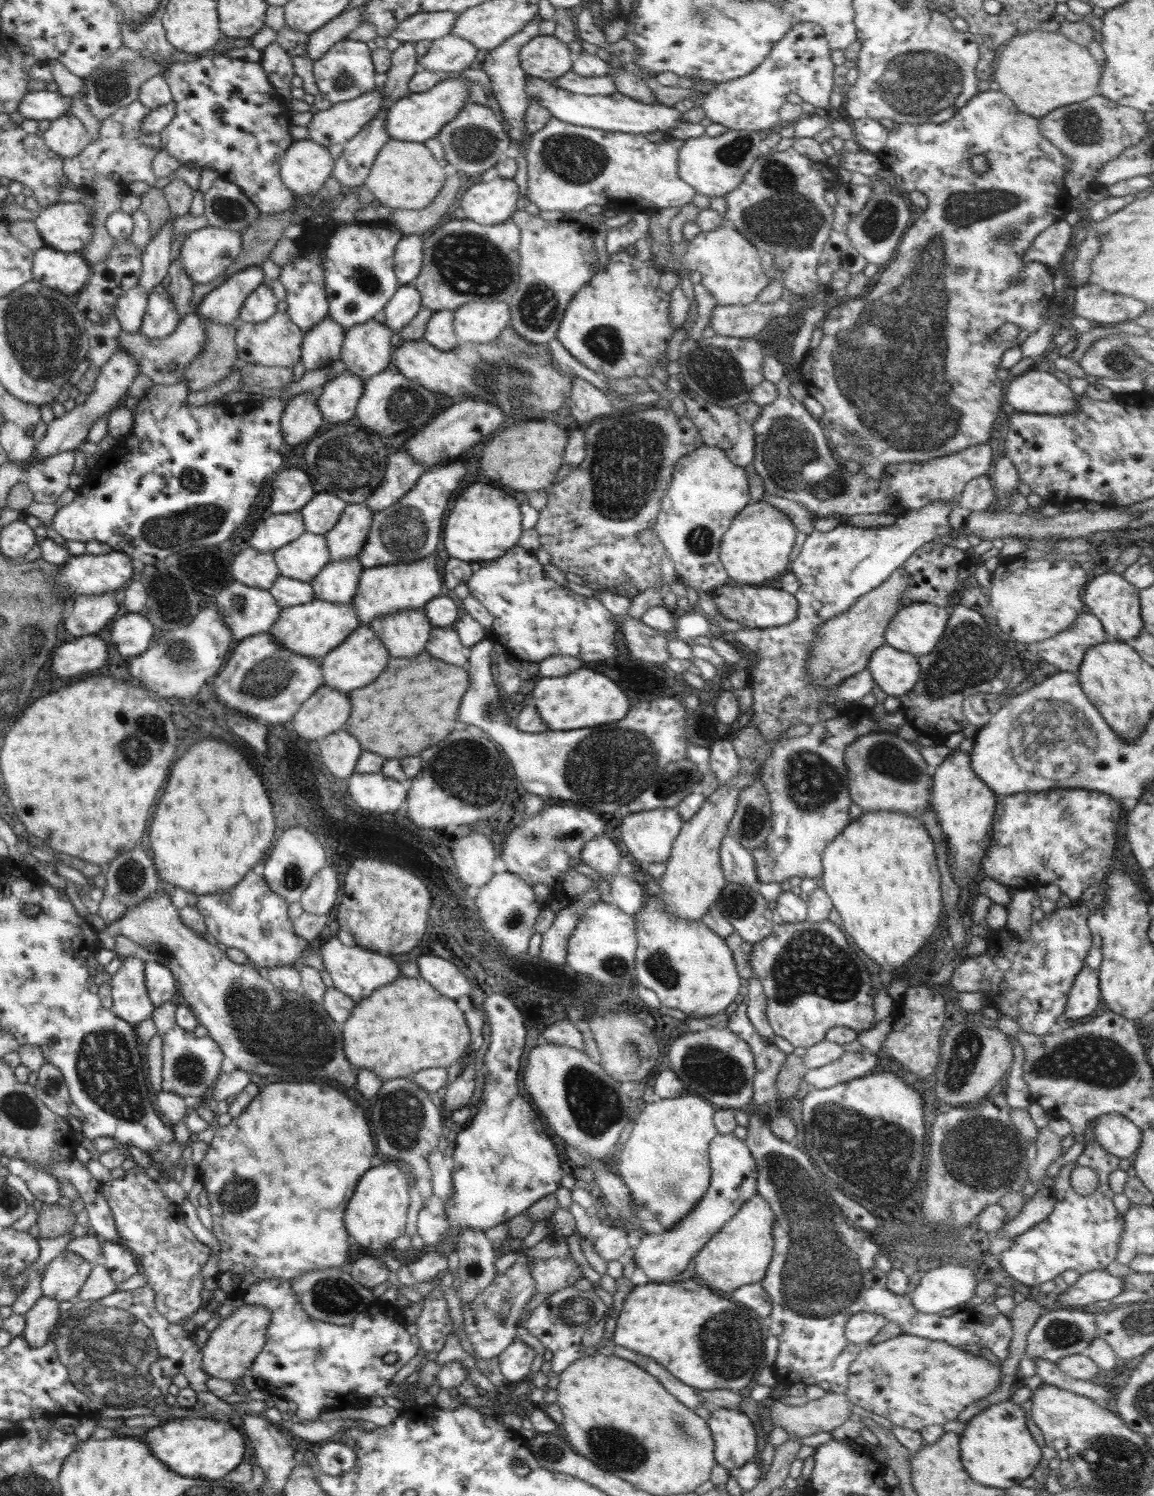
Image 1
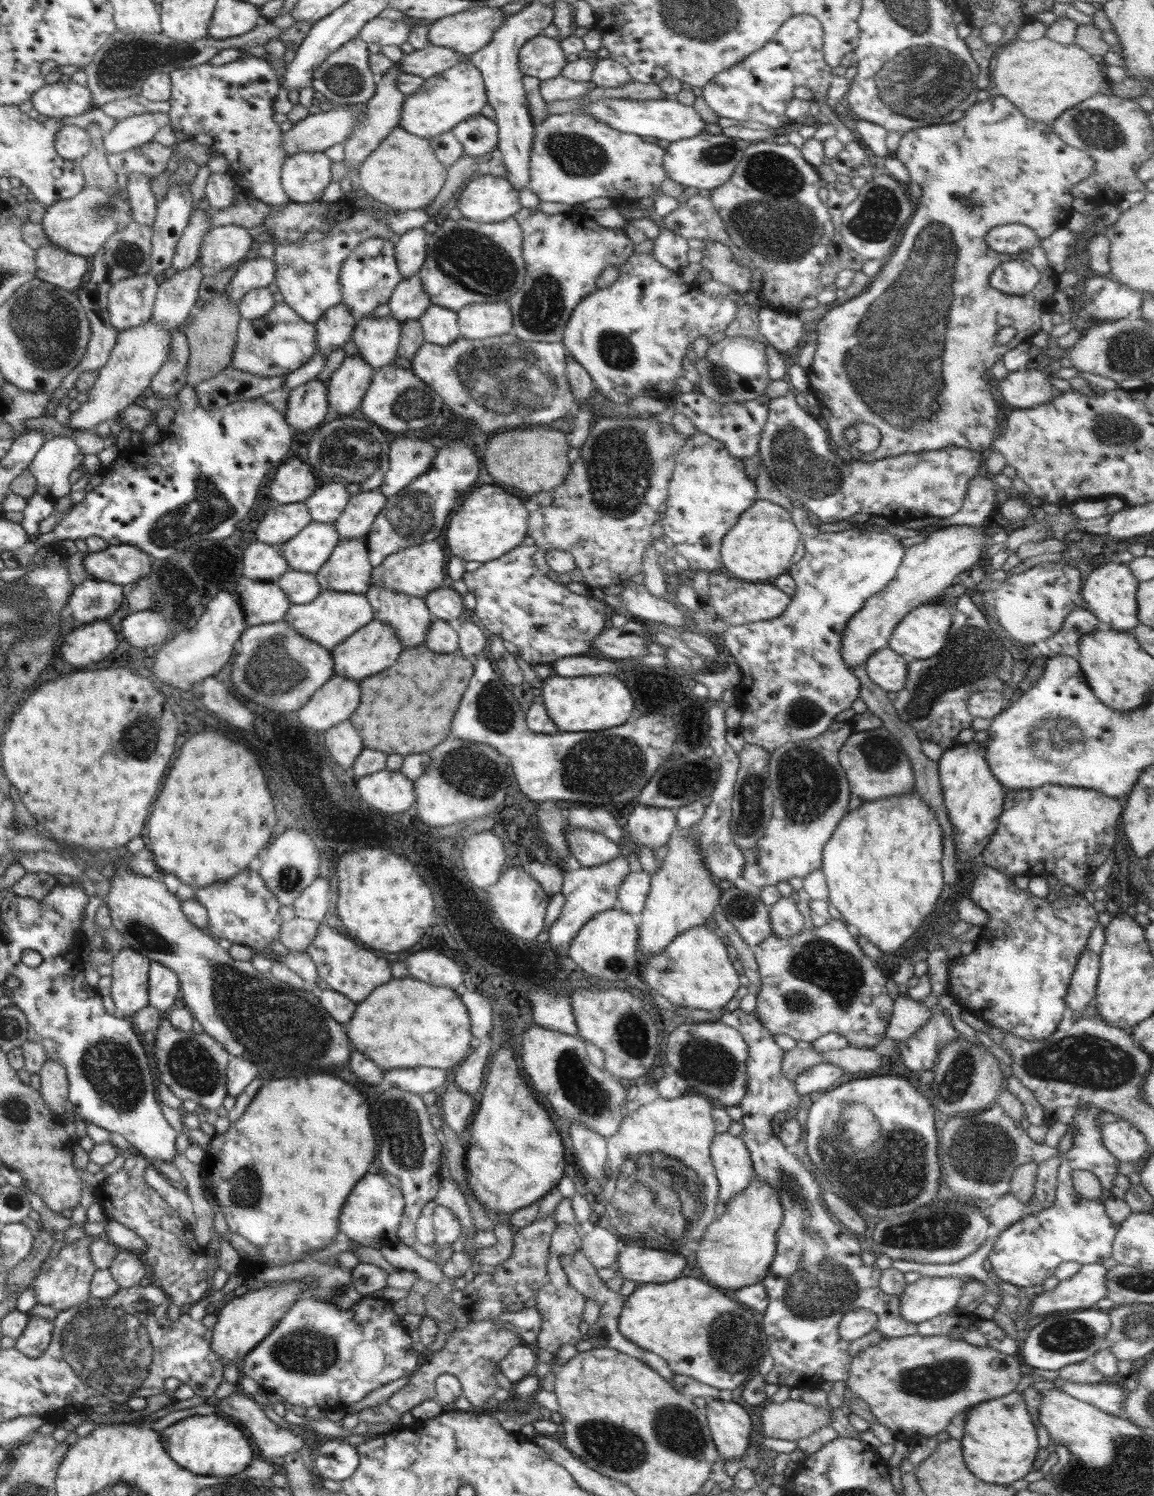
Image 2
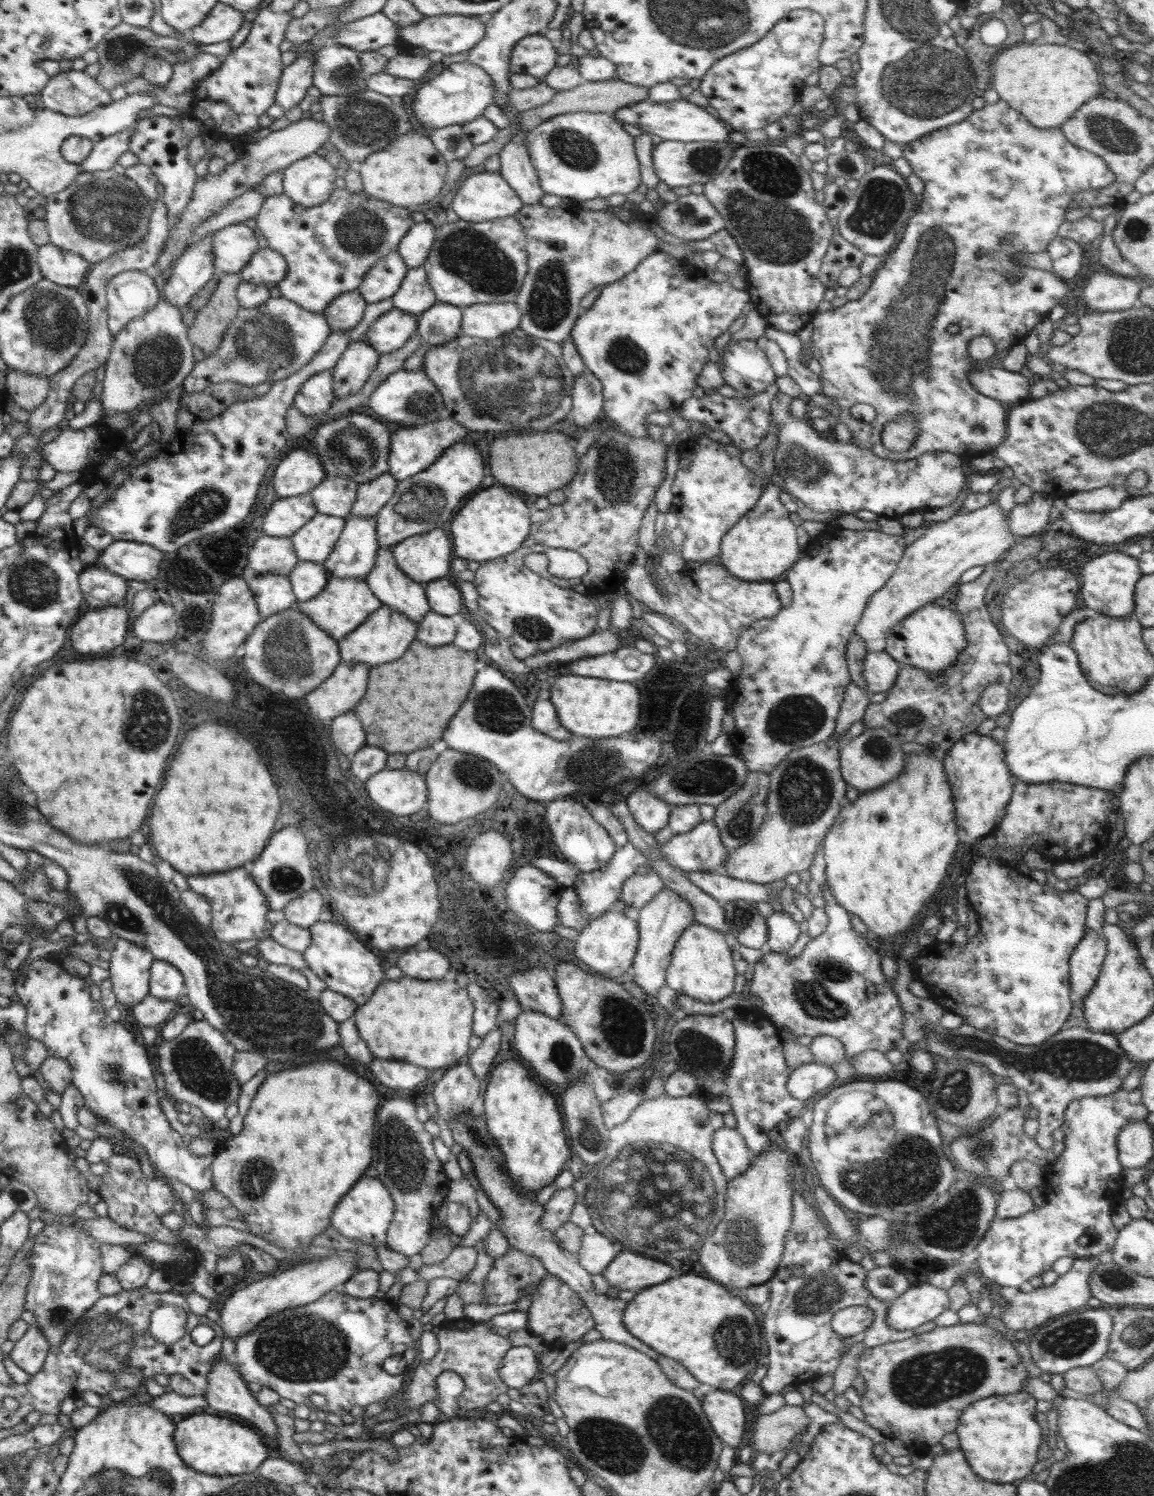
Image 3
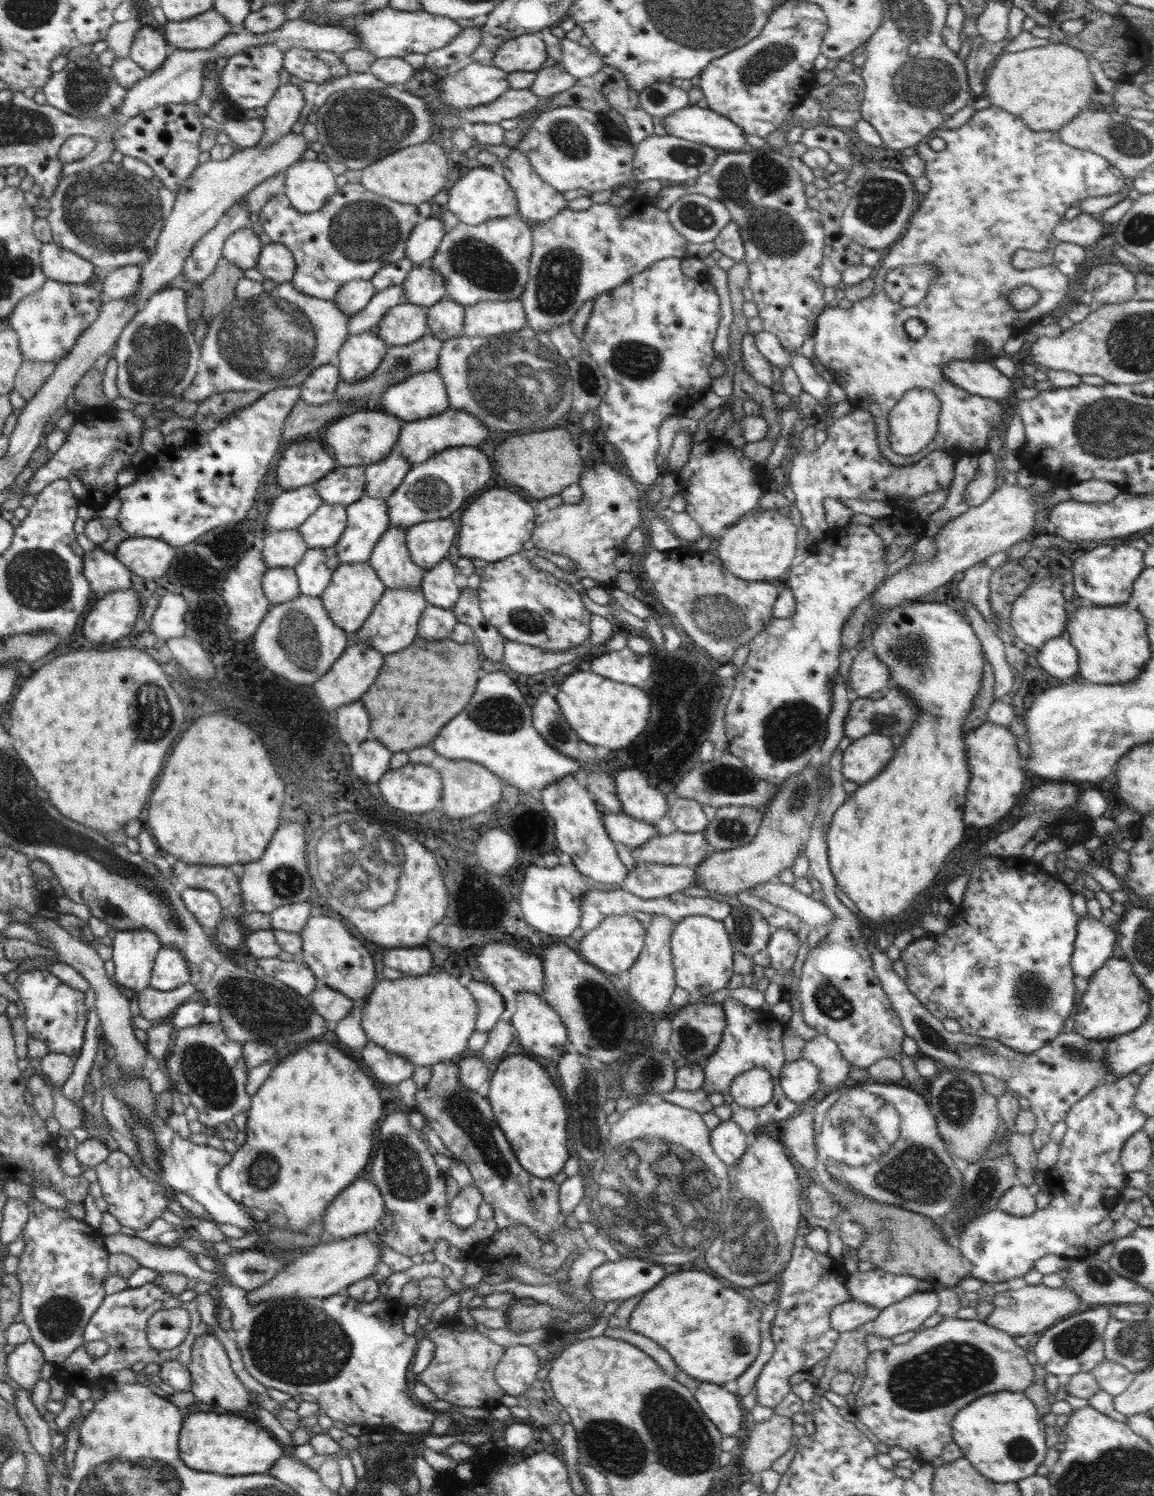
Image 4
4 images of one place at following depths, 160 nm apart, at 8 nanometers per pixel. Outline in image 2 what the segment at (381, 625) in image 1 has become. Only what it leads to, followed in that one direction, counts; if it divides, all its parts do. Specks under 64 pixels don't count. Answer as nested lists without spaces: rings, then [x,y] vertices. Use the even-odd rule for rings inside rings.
[[[369,585],[364,595],[371,604],[374,618],[392,626],[404,648],[423,644],[426,631],[435,619],[425,599],[376,585]]]

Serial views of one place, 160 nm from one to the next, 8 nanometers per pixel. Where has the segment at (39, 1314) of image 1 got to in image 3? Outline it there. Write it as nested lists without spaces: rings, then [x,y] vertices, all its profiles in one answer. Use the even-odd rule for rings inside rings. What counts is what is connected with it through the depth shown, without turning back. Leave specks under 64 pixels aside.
[[[32,1325],[15,1345],[9,1356],[24,1372],[32,1376],[41,1371],[51,1346],[39,1328]]]

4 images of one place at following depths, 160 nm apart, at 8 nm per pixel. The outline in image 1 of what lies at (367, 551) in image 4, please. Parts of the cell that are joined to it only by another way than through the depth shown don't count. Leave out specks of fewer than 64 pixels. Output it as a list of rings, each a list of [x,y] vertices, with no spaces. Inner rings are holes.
[[[357,558],[338,559],[330,562],[309,582],[314,599],[333,603],[351,603],[359,585],[363,566]]]

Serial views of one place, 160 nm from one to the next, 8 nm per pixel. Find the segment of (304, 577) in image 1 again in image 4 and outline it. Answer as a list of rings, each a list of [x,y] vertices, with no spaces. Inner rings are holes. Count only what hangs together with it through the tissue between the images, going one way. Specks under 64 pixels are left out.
[[[322,503],[297,529],[308,549],[332,548],[347,525],[347,510],[340,503]]]

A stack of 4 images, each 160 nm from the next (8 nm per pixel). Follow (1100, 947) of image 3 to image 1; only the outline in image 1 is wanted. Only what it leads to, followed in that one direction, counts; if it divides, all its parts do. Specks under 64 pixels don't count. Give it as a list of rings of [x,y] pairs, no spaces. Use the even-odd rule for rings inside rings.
[[[1086,965],[1075,976],[1063,1014],[1071,1021],[1082,1022],[1082,1019],[1086,1021],[1086,1017],[1090,1017],[1098,1008],[1100,1000],[1101,990],[1097,970]]]

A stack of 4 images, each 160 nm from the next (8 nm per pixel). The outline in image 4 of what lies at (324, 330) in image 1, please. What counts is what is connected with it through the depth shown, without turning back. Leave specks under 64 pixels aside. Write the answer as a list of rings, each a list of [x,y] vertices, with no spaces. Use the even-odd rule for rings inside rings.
[[[354,279],[338,289],[333,301],[344,314],[352,316],[369,303],[375,291],[371,279]]]

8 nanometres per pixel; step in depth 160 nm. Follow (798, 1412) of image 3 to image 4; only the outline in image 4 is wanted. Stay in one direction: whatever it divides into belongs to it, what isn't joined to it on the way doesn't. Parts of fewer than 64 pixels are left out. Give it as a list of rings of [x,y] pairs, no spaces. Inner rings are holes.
[[[776,1414],[766,1422],[756,1423],[748,1436],[748,1444],[745,1444],[745,1448],[741,1451],[740,1462],[755,1475],[760,1471],[770,1469],[772,1463],[785,1456],[785,1452],[792,1447],[791,1443],[796,1439],[793,1424],[790,1416]]]

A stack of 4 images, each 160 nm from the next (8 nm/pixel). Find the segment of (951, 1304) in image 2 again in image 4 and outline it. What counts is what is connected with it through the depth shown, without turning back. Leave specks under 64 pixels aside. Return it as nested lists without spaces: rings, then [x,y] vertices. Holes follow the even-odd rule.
[[[936,1291],[916,1292],[882,1309],[868,1324],[868,1332],[882,1338],[892,1338],[906,1332],[918,1331],[918,1327],[936,1313],[938,1304],[940,1300]]]

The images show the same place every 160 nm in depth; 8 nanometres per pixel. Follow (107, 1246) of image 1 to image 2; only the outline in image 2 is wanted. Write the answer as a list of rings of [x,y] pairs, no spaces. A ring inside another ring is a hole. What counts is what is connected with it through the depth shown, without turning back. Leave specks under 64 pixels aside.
[[[126,1250],[119,1251],[108,1269],[120,1287],[139,1286],[140,1280],[148,1274],[144,1258]]]

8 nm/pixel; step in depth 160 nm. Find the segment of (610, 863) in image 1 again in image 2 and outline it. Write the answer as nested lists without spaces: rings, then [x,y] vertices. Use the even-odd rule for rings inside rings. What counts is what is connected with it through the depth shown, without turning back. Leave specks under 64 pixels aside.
[[[565,827],[565,837],[575,865],[595,867],[614,860],[620,853],[619,844],[584,827]]]

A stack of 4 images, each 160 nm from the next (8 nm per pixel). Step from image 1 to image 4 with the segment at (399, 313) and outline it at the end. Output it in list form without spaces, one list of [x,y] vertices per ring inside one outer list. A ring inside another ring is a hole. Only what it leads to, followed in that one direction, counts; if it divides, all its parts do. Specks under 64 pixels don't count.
[[[428,264],[412,267],[403,287],[407,302],[426,310],[447,296],[442,275]]]

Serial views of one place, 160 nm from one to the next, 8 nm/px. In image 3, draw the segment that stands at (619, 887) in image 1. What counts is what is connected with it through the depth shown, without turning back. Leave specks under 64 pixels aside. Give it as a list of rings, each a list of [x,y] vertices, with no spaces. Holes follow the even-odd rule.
[[[649,870],[646,874],[633,874],[622,886],[621,900],[626,904],[624,914],[637,921],[640,910],[648,905],[660,891],[664,882],[657,872]]]

